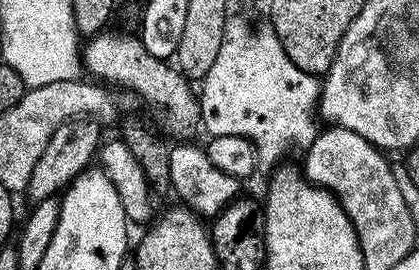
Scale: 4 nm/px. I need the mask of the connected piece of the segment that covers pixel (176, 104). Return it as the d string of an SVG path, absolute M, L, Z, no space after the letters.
M101 32L91 35L82 46L82 66L93 79L104 84L125 86L140 98L145 98L154 109L160 110L164 122L176 140L184 140L201 125L200 100L193 83L180 73L175 65L163 58L150 56L139 37L132 34L108 34Z

